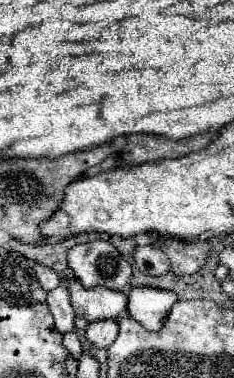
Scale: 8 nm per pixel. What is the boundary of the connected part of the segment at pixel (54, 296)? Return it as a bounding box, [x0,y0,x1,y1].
[47,285,75,335]

